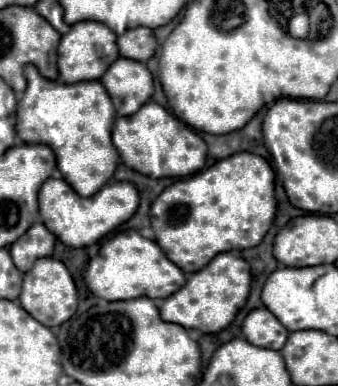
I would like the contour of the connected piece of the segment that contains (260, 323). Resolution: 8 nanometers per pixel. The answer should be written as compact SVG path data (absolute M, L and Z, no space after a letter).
M257 308L247 314L243 322L243 334L255 346L281 350L287 342L289 330L285 330L285 326L269 310Z

